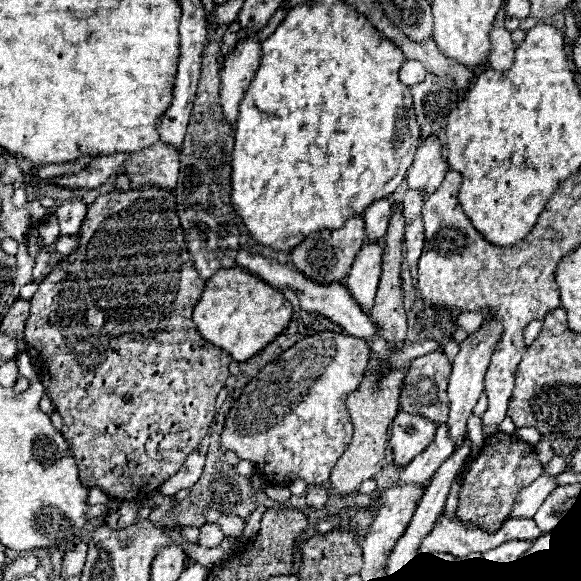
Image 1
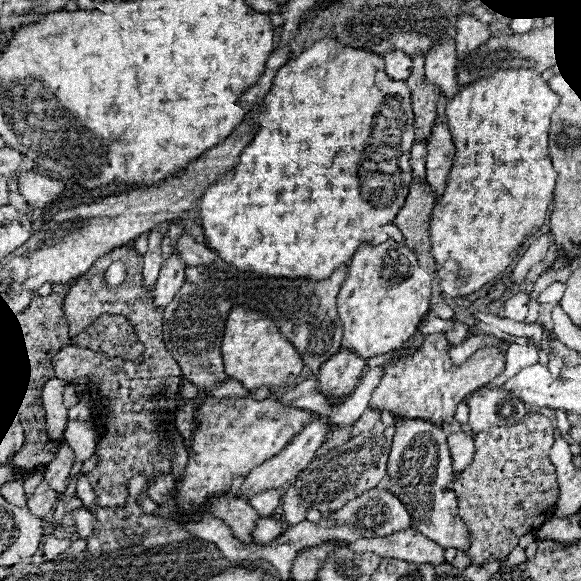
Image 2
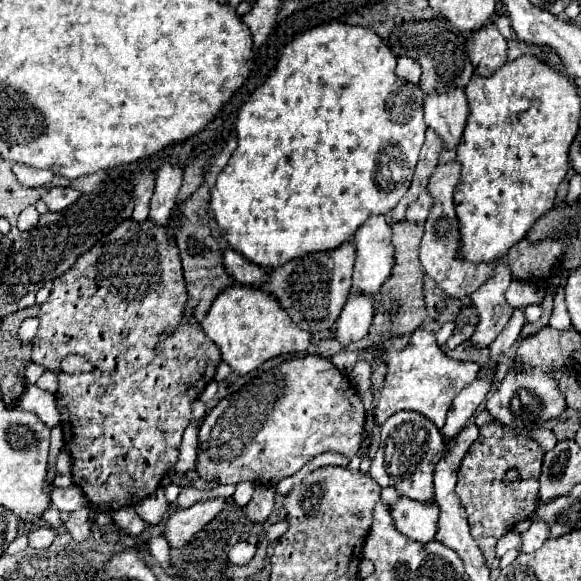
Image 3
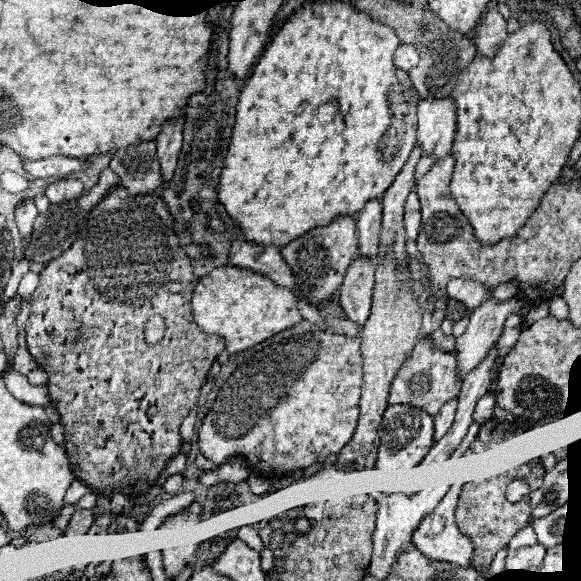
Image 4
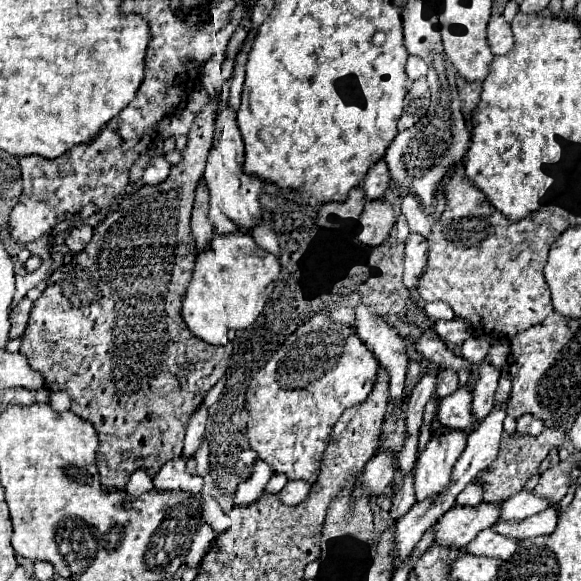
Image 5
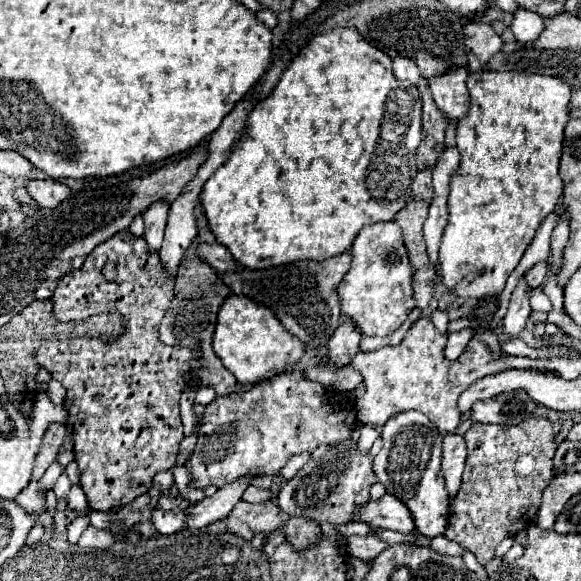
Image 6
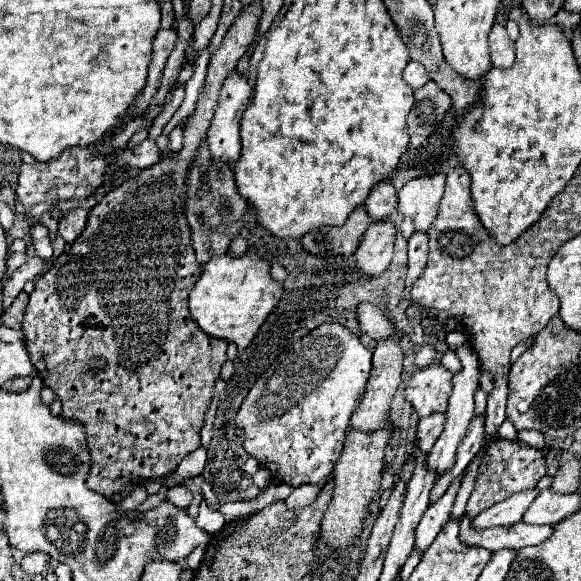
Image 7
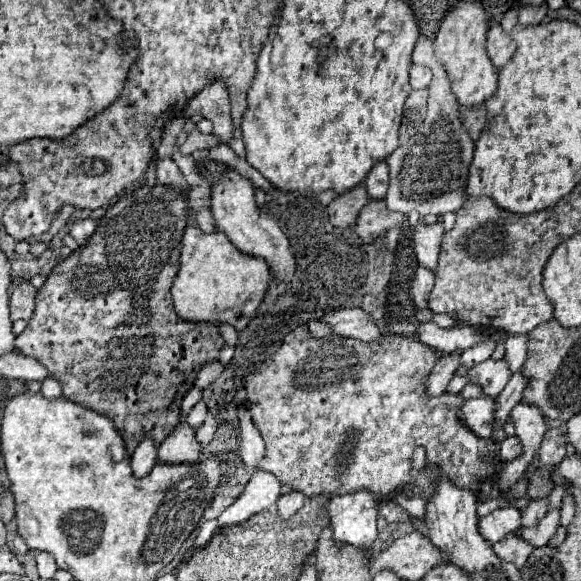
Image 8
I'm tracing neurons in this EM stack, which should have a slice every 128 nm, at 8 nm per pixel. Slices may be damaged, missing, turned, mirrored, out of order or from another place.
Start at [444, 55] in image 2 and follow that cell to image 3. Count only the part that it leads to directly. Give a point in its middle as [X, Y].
[446, 113]

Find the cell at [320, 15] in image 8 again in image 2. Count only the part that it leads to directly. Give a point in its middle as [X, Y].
[326, 157]

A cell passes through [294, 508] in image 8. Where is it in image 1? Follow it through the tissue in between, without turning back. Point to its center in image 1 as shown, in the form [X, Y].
[318, 496]

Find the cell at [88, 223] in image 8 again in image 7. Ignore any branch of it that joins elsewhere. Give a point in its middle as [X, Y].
[72, 225]

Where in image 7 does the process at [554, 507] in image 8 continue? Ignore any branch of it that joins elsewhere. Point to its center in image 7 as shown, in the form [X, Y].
[510, 538]

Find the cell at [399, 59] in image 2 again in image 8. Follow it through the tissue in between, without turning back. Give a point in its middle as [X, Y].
[421, 77]

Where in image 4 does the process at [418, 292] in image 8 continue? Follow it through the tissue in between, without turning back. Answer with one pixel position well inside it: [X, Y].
[413, 207]

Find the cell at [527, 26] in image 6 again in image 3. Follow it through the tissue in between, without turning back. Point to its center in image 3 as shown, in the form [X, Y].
[533, 26]

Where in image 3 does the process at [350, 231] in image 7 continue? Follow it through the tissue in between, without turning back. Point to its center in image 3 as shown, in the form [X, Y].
[313, 289]

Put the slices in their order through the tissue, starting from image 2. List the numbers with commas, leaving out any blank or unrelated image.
2, 6, 3, 4, 1, 7, 5, 8

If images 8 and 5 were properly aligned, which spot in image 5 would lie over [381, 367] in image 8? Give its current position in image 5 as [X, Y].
[380, 357]

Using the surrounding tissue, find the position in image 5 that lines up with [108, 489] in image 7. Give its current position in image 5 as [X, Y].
[109, 499]

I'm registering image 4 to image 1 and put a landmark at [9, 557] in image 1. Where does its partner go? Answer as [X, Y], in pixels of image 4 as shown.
[5, 544]

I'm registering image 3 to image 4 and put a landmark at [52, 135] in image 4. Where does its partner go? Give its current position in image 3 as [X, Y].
[55, 144]

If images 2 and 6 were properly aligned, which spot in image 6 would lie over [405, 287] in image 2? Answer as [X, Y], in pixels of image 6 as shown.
[399, 283]

